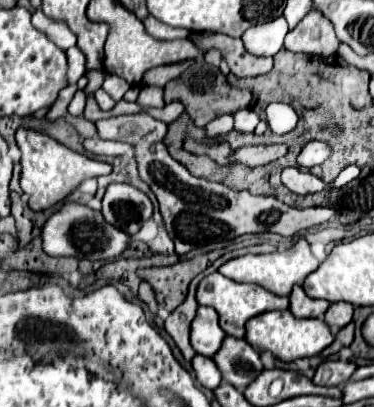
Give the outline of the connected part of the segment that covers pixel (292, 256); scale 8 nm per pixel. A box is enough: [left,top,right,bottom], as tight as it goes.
[219,238,319,296]

